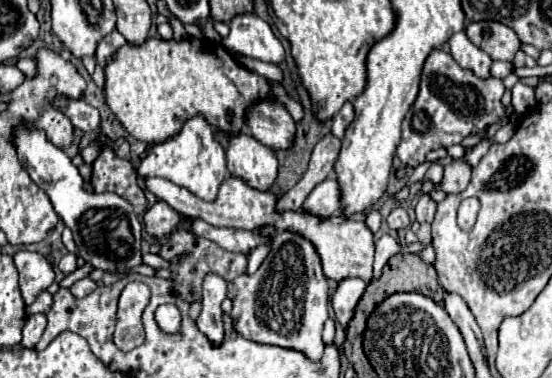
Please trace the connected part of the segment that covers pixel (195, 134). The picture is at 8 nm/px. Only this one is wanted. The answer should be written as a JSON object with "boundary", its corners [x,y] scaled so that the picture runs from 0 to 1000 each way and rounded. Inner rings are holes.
{"boundary":[[[348,310],[333,325],[330,347],[319,362],[308,362],[304,373],[290,384],[275,384],[272,405],[257,421],[250,442],[250,463],[257,474],[264,468],[297,468],[326,495],[337,495],[344,511],[370,532],[388,532],[395,516],[395,500],[402,479],[413,463],[406,394],[388,362],[388,341],[377,331],[370,310]]]}

